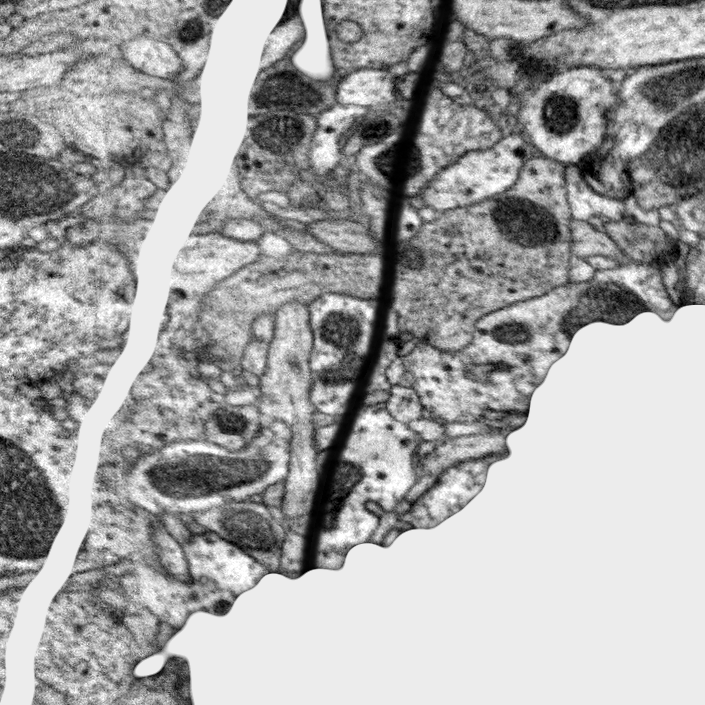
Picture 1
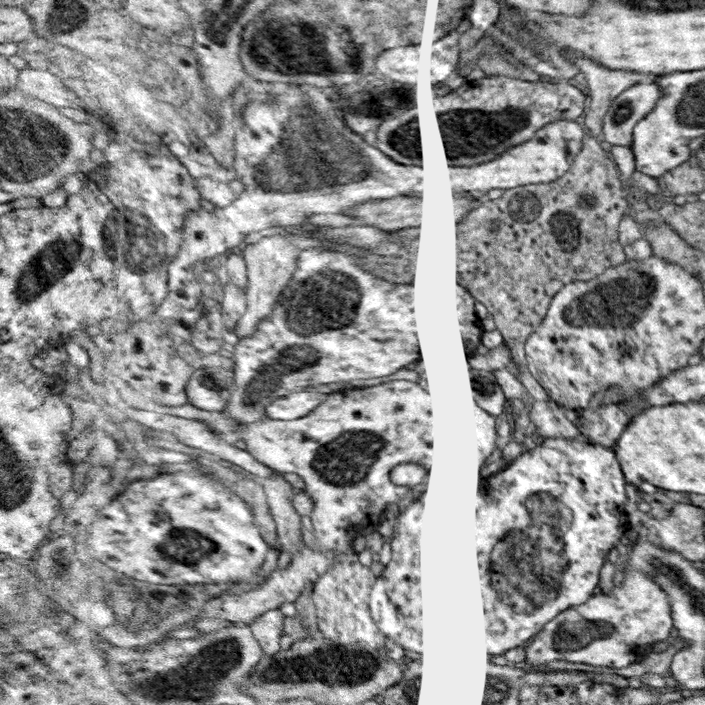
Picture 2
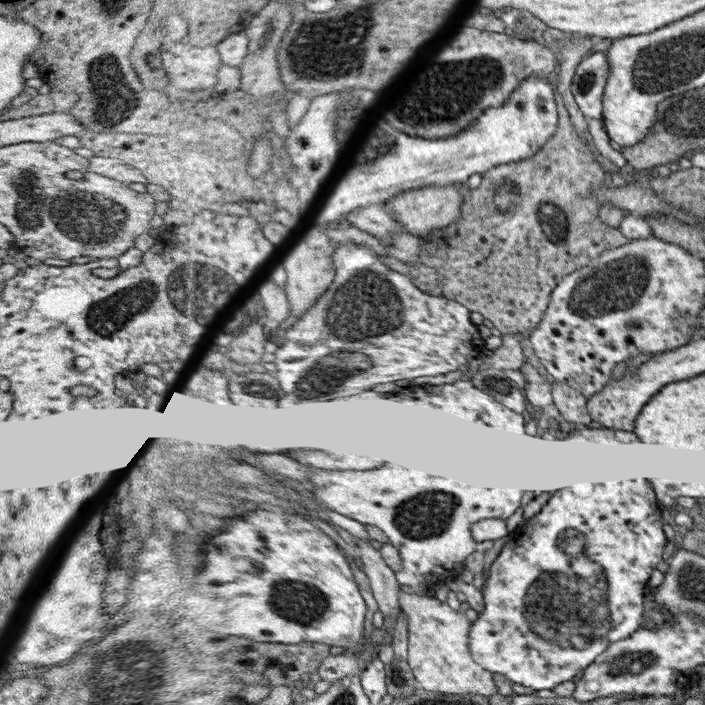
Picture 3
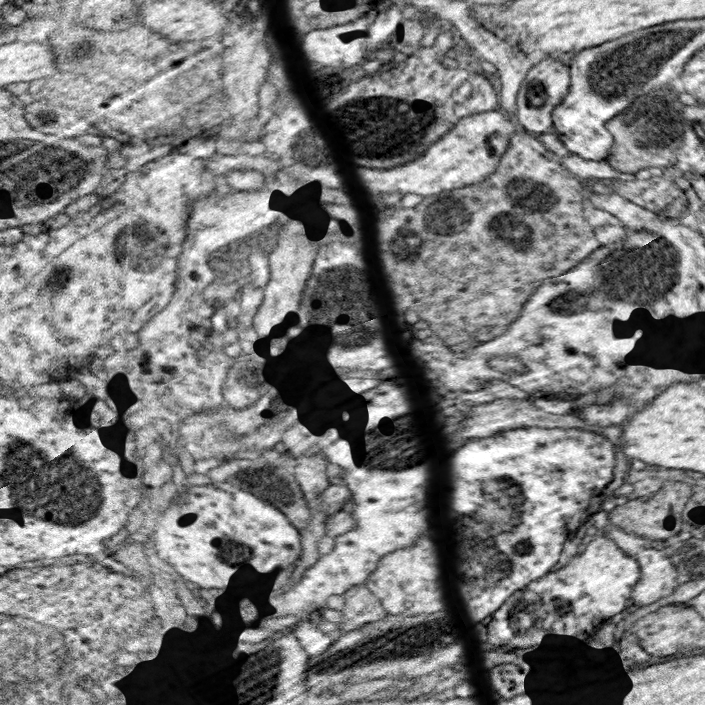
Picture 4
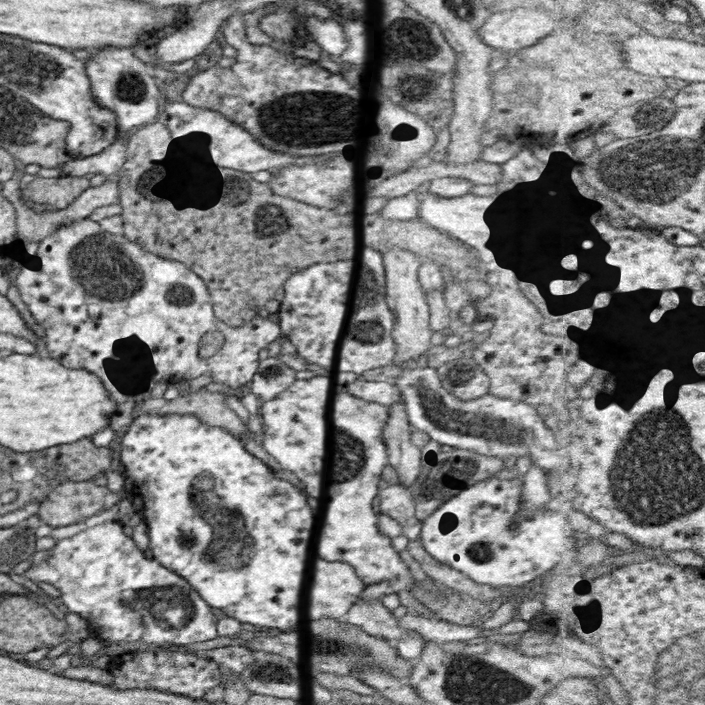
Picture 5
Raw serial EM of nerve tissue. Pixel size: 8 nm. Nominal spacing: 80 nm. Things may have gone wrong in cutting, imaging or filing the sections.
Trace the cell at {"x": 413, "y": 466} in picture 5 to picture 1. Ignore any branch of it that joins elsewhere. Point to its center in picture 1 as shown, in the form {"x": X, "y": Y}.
{"x": 288, "y": 390}

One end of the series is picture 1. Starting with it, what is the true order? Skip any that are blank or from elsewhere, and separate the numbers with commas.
1, 5, 4, 2, 3

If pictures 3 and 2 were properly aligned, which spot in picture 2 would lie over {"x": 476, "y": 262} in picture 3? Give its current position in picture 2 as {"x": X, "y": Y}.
{"x": 494, "y": 256}

